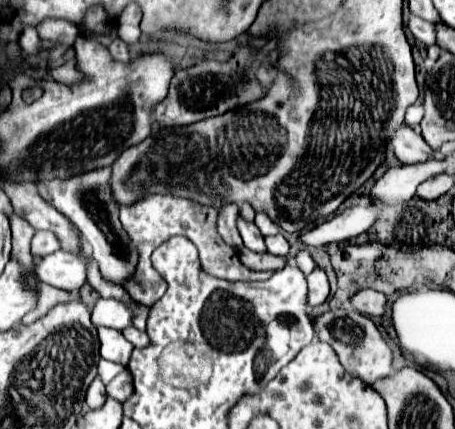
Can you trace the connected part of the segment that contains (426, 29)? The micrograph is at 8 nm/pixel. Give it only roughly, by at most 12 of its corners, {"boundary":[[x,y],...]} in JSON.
{"boundary":[[416,16],[408,20],[412,34],[426,46],[436,42],[436,26]]}

